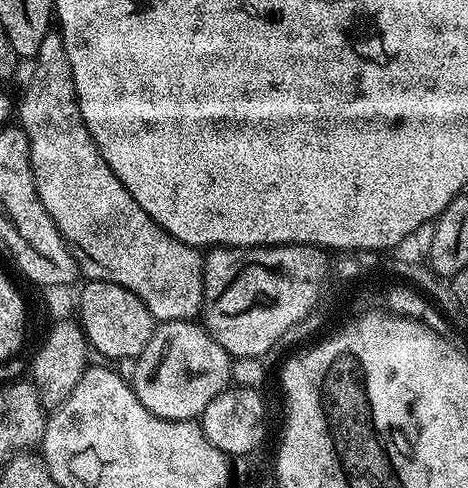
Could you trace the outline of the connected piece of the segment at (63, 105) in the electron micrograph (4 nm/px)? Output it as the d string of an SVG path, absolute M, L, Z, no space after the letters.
M53 28L49 30L46 36L42 36L42 48L38 48L34 65L36 67L32 70L32 79L29 80L28 87L25 88L24 95L20 98L20 119L18 119L18 125L20 129L26 132L28 143L30 144L30 164L32 165L34 188L38 192L38 200L42 200L42 208L46 208L50 220L54 222L58 228L58 232L64 237L64 241L67 242L68 250L72 253L72 259L76 261L79 273L85 279L93 282L113 282L119 286L124 286L130 292L134 292L134 296L138 296L144 301L146 308L151 312L153 319L157 323L187 322L195 319L201 313L204 305L204 258L201 251L197 247L187 246L182 240L170 236L170 232L166 232L160 227L141 208L138 200L134 200L134 196L130 196L130 192L126 192L122 180L118 180L118 176L114 174L110 168L110 164L106 164L106 160L100 155L100 150L97 148L95 140L90 136L90 132L82 120L82 112L76 99L76 89L74 88L74 76L70 68L70 60L66 56L66 48L64 47L64 41L59 29Z

